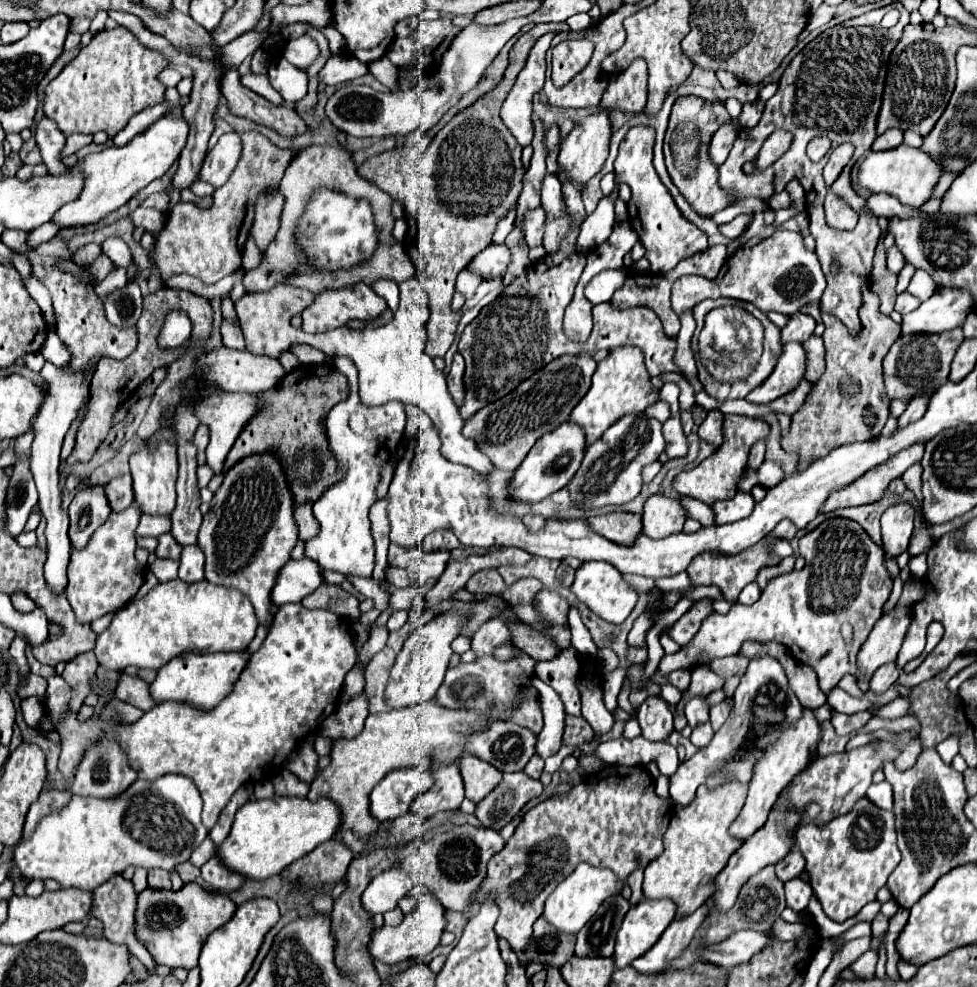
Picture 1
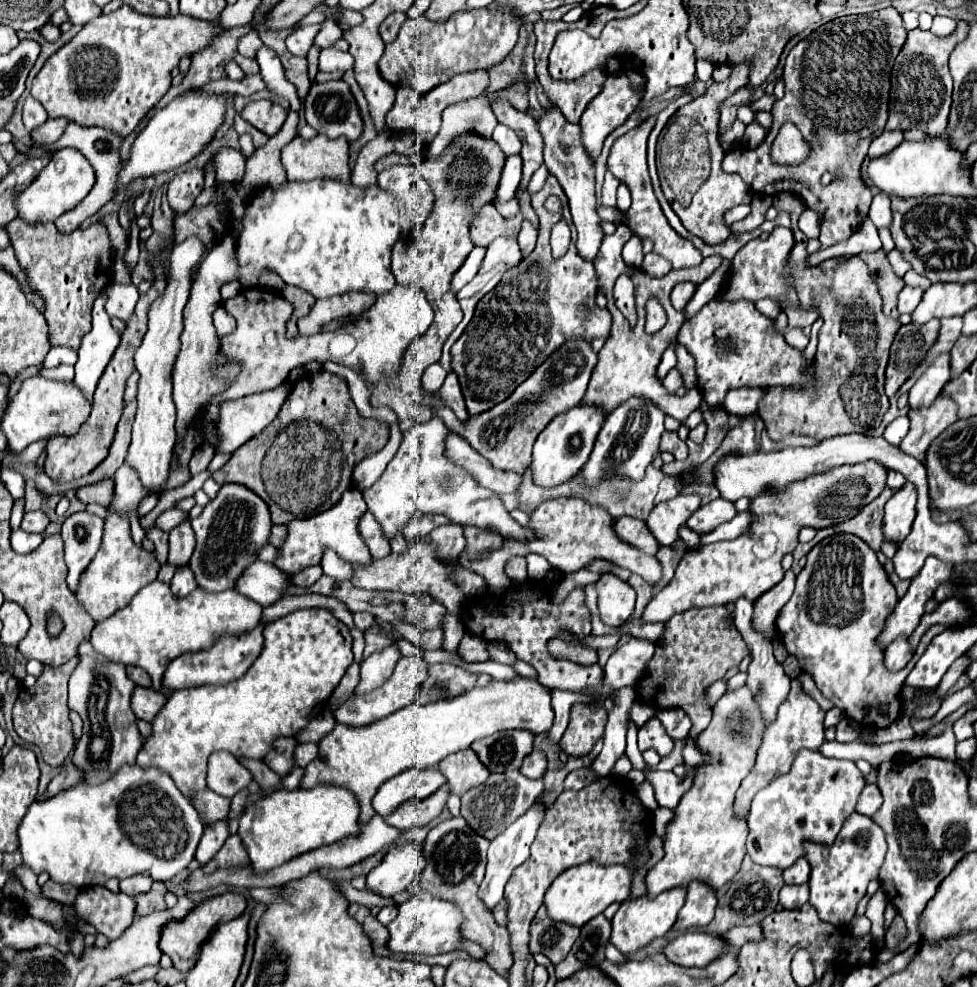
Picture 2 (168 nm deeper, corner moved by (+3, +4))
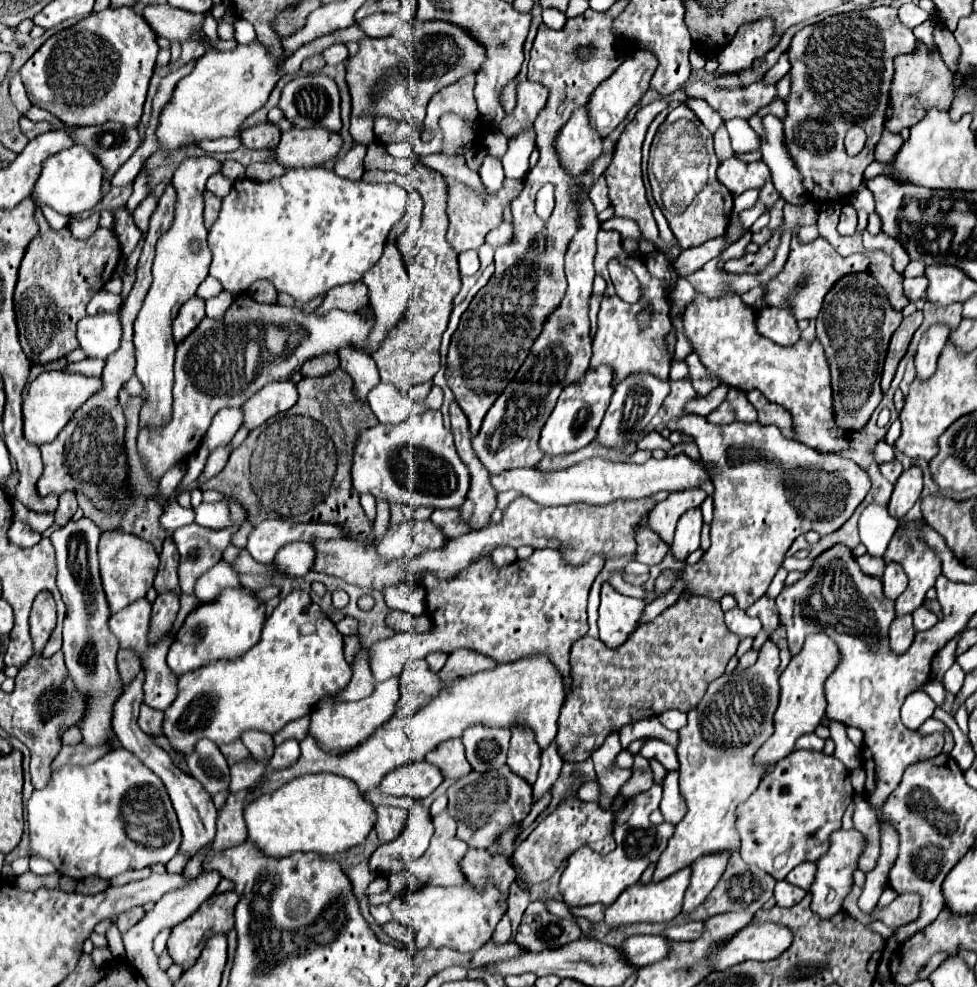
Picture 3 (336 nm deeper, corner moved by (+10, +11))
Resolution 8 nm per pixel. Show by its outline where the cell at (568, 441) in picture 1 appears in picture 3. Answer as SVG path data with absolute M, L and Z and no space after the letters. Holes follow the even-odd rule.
M600 366L596 370L588 370L584 374L582 380L568 384L558 402L556 408L552 410L548 422L542 428L540 434L540 450L546 456L566 456L568 452L576 452L580 448L584 448L584 444L590 444L596 436L596 430L604 418L604 412L610 404L610 396L612 396L614 388L612 388L612 370L608 366Z

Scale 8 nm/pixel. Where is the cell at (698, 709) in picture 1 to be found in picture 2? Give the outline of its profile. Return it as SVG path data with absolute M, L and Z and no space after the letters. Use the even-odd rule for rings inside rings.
M721 679L721 681L713 683L713 685L707 689L707 693L705 693L707 701L713 705L713 703L723 695L723 691L725 691L725 689L727 689L727 681L725 681L725 679Z

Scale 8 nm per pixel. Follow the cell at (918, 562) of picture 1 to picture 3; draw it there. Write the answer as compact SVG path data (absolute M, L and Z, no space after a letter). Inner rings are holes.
M914 532L892 538L884 554L884 561L889 563L892 560L904 566L910 580L908 588L896 598L896 616L906 616L922 606L926 592L942 574L942 564L936 552Z

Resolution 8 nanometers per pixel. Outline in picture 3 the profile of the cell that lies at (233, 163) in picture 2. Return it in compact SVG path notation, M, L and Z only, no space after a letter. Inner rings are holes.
M224 160L220 174L224 174L230 180L242 180L246 176L246 166L242 166L236 160Z

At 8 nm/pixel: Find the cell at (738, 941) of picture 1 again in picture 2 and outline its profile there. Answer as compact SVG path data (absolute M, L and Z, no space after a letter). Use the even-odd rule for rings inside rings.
M689 931L679 935L677 939L669 941L663 947L663 955L681 967L705 967L713 959L719 957L719 951L727 947L727 943L719 935L711 933L697 933Z

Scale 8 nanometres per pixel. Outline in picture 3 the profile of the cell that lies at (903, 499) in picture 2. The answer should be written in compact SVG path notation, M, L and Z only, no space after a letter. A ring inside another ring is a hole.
M912 466L904 470L896 480L892 498L888 502L888 514L896 520L902 520L918 500L920 492L922 492L922 470L918 466Z

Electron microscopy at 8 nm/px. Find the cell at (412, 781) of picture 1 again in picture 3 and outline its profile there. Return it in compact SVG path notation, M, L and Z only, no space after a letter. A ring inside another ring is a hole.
M424 762L404 764L380 782L380 792L386 796L410 796L412 800L426 798L432 794L442 782L442 774L436 766Z

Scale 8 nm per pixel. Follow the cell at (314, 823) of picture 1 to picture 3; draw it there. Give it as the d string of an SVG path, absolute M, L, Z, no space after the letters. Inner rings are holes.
M306 774L294 778L286 786L254 798L244 808L244 820L248 828L248 840L260 848L266 856L290 856L296 852L318 852L318 854L336 854L344 852L356 844L362 844L368 832L374 828L374 810L372 804L358 792L358 786L338 774Z

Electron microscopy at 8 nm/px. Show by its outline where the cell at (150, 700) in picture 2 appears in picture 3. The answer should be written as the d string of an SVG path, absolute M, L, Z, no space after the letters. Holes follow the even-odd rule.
M140 704L140 716L138 716L138 726L146 732L146 734L162 734L160 726L162 726L162 712L156 708L148 708L148 704Z

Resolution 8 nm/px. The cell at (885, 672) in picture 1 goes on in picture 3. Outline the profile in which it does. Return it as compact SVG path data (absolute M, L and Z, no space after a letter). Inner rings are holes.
M902 616L902 618L894 618L894 622L890 624L890 648L896 654L904 654L912 640L914 640L914 626L912 626L912 616Z

